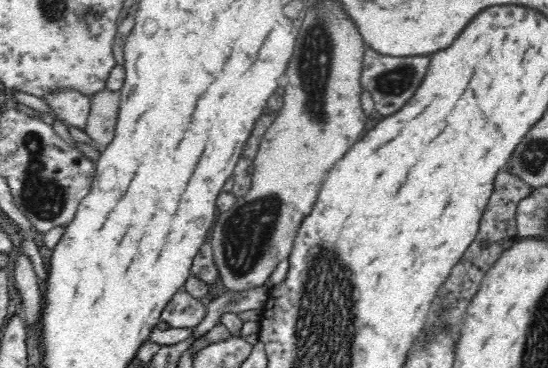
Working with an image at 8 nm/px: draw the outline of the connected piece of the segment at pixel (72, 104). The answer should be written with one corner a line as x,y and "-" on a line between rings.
62,90
62,92
54,92
46,96
44,100
61,120
85,130
90,112
90,96
79,94
74,90

